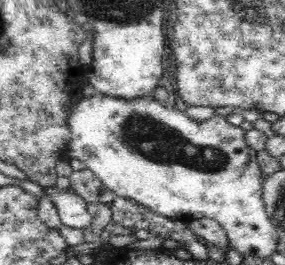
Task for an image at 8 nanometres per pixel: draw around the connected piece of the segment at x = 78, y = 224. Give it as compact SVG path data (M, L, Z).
M56 185L44 189L54 202L65 226L84 230L91 225L93 217L87 212L87 202L72 189L59 190Z

